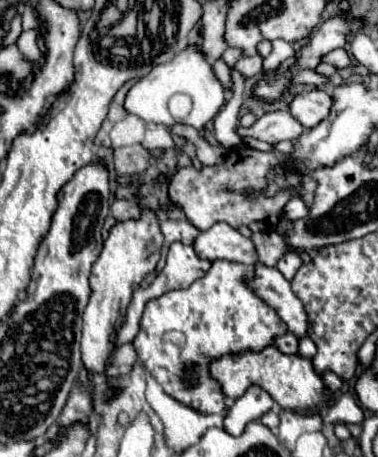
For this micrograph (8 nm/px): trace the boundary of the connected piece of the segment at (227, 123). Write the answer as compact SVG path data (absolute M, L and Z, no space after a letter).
M231 67L231 79L233 79L233 97L229 103L225 103L225 107L219 111L219 115L215 117L215 137L217 141L227 147L233 149L241 143L241 137L237 135L235 127L237 127L237 117L239 117L239 109L243 103L243 75Z

